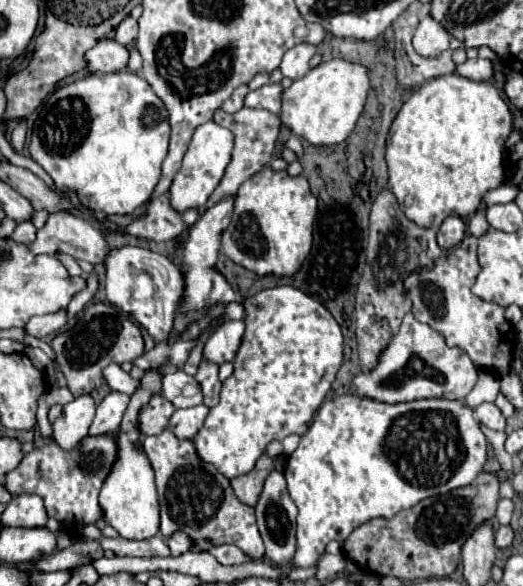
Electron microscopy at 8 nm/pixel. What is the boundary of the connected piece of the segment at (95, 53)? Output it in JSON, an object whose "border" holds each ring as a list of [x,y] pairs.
{"border":[[[101,40],[97,46],[93,46],[87,54],[87,70],[91,74],[95,72],[117,72],[127,68],[129,62],[129,50],[127,46],[115,42],[115,40]]]}

